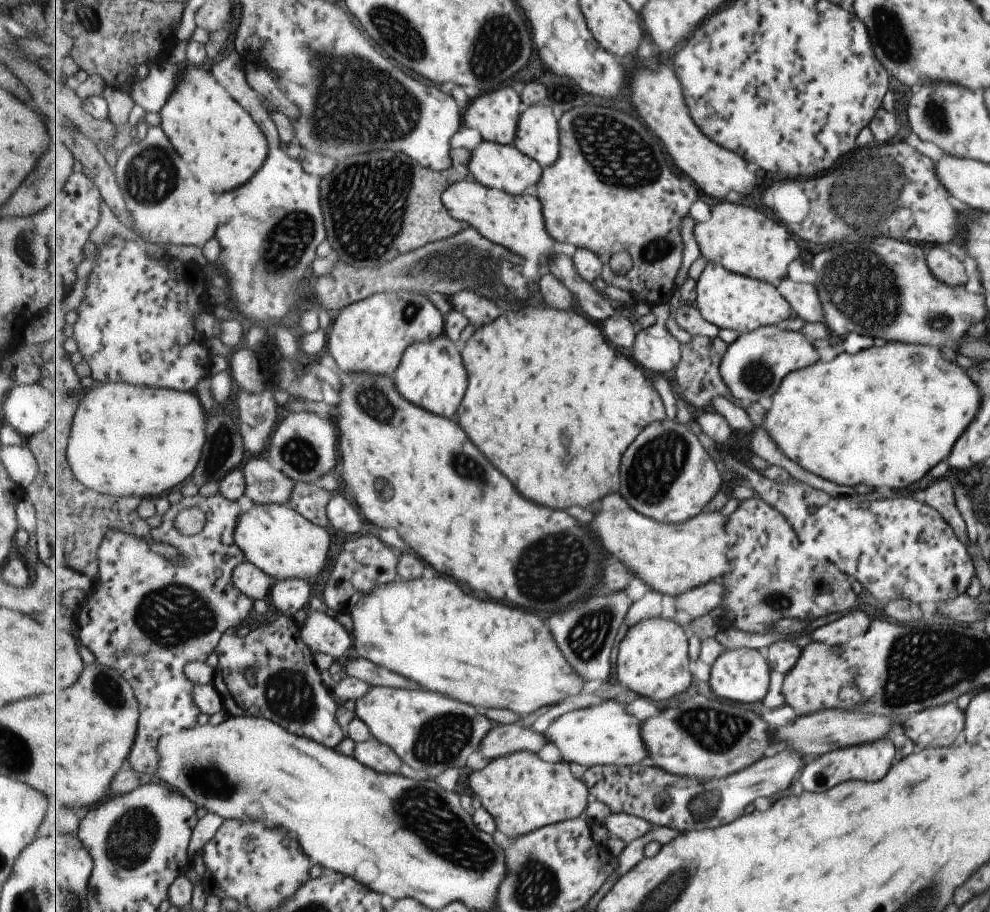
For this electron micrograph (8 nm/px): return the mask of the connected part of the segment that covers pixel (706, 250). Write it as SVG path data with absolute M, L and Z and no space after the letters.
M731 202L711 207L711 218L694 224L693 234L701 256L707 262L722 264L731 272L779 285L788 276L788 266L801 256L790 228L765 216L761 210Z

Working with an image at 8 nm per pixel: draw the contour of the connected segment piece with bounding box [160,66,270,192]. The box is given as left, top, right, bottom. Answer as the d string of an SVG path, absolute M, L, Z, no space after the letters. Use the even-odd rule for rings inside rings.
M189 66L180 78L182 83L172 92L172 97L168 98L165 106L161 109L161 126L168 134L168 137L175 148L185 156L187 162L195 162L203 166L209 176L211 184L217 192L227 192L235 190L243 184L247 184L253 176L260 172L270 155L270 142L267 142L266 134L257 126L257 122L251 118L249 112L243 110L243 106L229 98L223 96L221 90L213 88L213 76L205 68Z

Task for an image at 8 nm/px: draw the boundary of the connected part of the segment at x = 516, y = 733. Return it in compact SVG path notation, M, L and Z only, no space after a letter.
M497 724L497 726L493 726L493 730L485 735L480 744L482 756L493 761L507 754L521 751L538 753L545 745L551 744L536 730L530 727L521 728L521 726L523 724L519 724L519 726Z

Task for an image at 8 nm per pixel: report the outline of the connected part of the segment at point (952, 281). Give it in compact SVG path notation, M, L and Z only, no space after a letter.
M939 245L929 246L925 252L927 268L935 280L948 287L964 286L967 275L963 272L962 262L955 259Z

